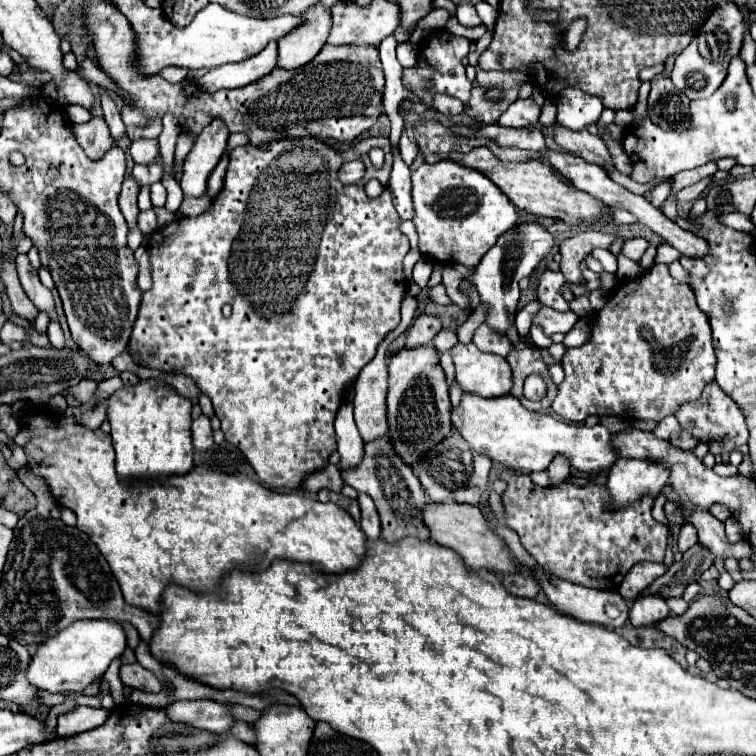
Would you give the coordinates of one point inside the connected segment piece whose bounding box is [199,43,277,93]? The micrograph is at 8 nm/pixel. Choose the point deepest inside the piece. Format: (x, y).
(234, 75)

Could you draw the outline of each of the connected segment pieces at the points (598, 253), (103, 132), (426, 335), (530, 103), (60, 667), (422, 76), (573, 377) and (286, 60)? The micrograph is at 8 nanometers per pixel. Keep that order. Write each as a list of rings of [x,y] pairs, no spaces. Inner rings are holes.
[[[595,249],[593,255],[603,263],[603,267],[605,267],[607,273],[615,273],[617,271],[617,255],[613,255],[607,249]]]
[[[89,121],[83,125],[73,125],[71,129],[77,135],[89,159],[101,159],[101,155],[105,155],[105,151],[109,151],[115,145],[105,121]]]
[[[419,315],[413,325],[407,329],[407,347],[417,347],[423,343],[431,343],[433,337],[441,331],[441,319],[435,315]]]
[[[533,97],[517,99],[501,115],[501,125],[509,125],[509,127],[535,127],[537,119],[539,119],[539,113],[541,113],[541,107],[533,101]]]
[[[107,619],[77,621],[65,627],[65,631],[59,631],[53,639],[47,639],[43,645],[39,645],[37,653],[31,657],[27,679],[31,685],[47,693],[65,693],[65,695],[81,693],[95,679],[103,677],[109,663],[121,657],[125,647],[127,637],[117,621]]]
[[[439,31],[439,35],[427,39],[421,47],[421,53],[419,53],[419,61],[417,61],[417,69],[405,69],[403,73],[403,85],[413,91],[417,97],[421,97],[421,101],[431,107],[433,105],[433,97],[435,93],[447,93],[451,97],[457,97],[461,99],[463,103],[469,101],[469,93],[471,93],[471,81],[467,79],[465,75],[465,65],[463,65],[463,59],[469,55],[469,41],[465,37],[457,37],[457,35],[451,35],[449,31]],[[427,79],[431,79],[433,87],[427,91],[425,83]]]
[[[653,265],[645,275],[625,281],[621,283],[607,299],[607,305],[599,311],[599,315],[593,319],[591,323],[591,339],[577,349],[567,349],[565,357],[561,359],[561,365],[565,369],[565,381],[559,385],[559,393],[553,401],[553,411],[559,413],[563,419],[571,421],[571,423],[583,423],[589,415],[617,415],[623,417],[627,421],[637,421],[637,419],[651,419],[651,421],[661,421],[667,415],[673,415],[683,403],[689,401],[697,401],[705,383],[711,383],[715,379],[715,351],[713,351],[713,343],[711,343],[711,327],[709,321],[705,317],[705,313],[697,307],[695,303],[695,293],[687,283],[679,283],[677,279],[673,279],[667,271],[667,265]]]
[[[319,1],[307,9],[305,23],[279,39],[279,67],[295,69],[309,63],[325,45],[331,31],[331,11]]]

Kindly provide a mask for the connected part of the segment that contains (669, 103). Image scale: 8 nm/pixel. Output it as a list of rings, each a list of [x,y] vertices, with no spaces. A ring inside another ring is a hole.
[[[655,75],[651,79],[649,93],[649,117],[659,127],[683,131],[689,127],[689,99],[677,91],[667,75]]]

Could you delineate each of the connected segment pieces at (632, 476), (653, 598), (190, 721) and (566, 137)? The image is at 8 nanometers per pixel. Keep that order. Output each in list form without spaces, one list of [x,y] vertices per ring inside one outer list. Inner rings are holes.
[[[617,459],[607,481],[613,497],[611,507],[625,507],[643,495],[659,495],[667,479],[669,471],[657,467],[657,463],[649,463],[649,459]]]
[[[645,595],[639,597],[629,611],[629,621],[635,627],[643,627],[643,625],[655,625],[657,621],[669,617],[669,607],[665,603],[665,599],[661,599],[661,595]]]
[[[207,699],[175,701],[169,707],[165,707],[165,711],[173,721],[197,729],[207,729],[213,733],[227,733],[235,723],[235,717],[231,715],[227,705],[221,705],[217,701],[207,701]]]
[[[555,123],[553,137],[555,137],[555,143],[565,151],[583,157],[589,163],[595,163],[601,167],[613,167],[613,161],[609,157],[605,143],[597,135],[591,135],[587,129],[569,131],[567,127],[561,127],[559,123]]]

